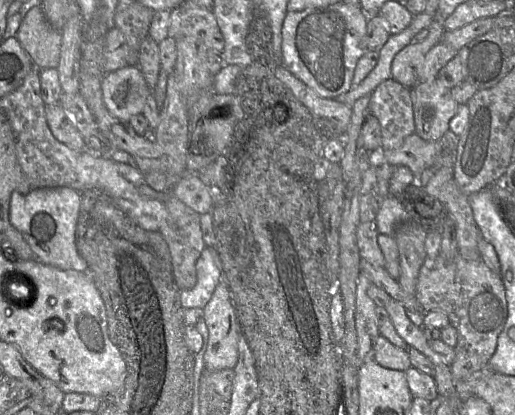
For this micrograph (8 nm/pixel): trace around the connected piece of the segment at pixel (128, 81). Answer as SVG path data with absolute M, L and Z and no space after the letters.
M129 65L107 73L101 87L110 113L124 121L143 113L148 95L153 94L138 65Z

